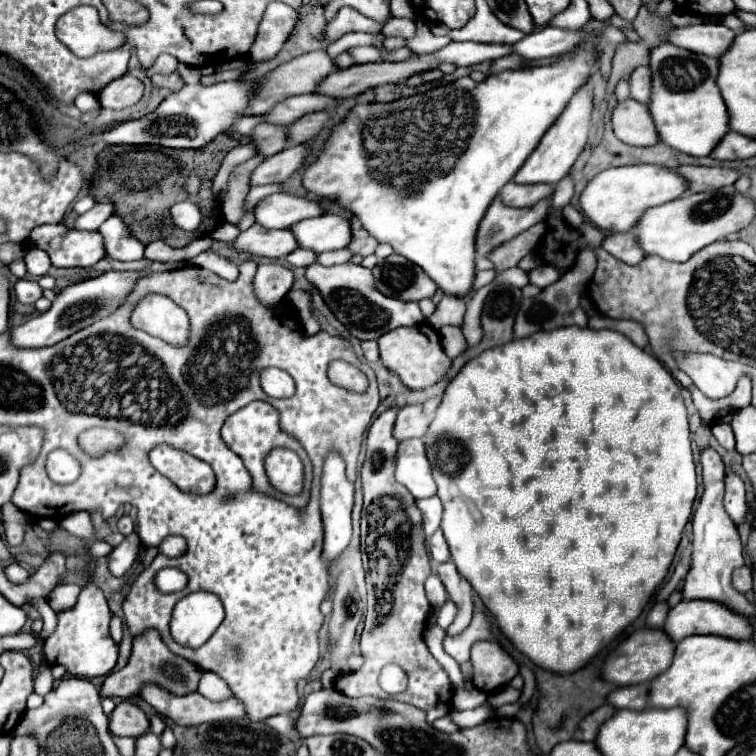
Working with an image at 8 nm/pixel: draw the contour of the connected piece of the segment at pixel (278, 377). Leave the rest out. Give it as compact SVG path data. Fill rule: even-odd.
M267 368L261 370L261 388L271 398L289 398L295 392L295 382L287 372L279 368ZM285 382L287 382L287 392L285 392Z

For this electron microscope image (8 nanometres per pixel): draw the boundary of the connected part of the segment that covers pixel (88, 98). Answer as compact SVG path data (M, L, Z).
M79 94L77 96L77 100L75 100L75 106L81 110L81 108L87 108L87 112L99 112L103 106L101 106L101 102L99 102L99 98L97 96L93 96L93 94Z

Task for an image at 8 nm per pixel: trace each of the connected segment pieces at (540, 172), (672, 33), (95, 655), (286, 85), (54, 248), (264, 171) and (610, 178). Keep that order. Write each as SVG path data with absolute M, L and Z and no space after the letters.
M587 82L587 84L583 84L583 88L579 88L573 94L567 108L559 114L559 118L543 134L541 142L531 152L531 156L525 160L525 164L517 170L513 180L517 184L539 184L539 182L557 184L563 176L567 176L575 158L587 146L587 140L589 140L589 134L591 134L591 128L593 128L593 110L595 110L593 92L591 92L591 84Z
M715 22L669 30L669 42L683 46L691 52L699 52L715 58L719 58L727 48L731 48L733 38L735 38L735 32L731 28Z
M87 584L83 586L83 592L79 594L77 606L71 610L65 610L57 614L59 624L57 630L45 640L45 662L47 664L59 664L67 670L71 676L105 676L113 670L119 648L109 636L109 620L111 620L111 610L105 602L105 596L97 584Z
M315 50L315 52L307 52L303 56L297 56L285 64L281 64L279 68L275 68L273 72L269 72L261 82L259 82L259 94L257 98L249 104L247 114L249 116L259 116L269 112L275 104L283 102L289 96L297 96L297 94L311 94L317 90L317 84L323 82L323 78L327 78L327 74L339 70L333 62L333 58L325 52L325 50Z
M43 224L31 232L31 246L45 250L57 268L93 266L105 258L103 236L99 232L65 230L63 224Z
M307 144L285 148L283 152L267 158L261 166L255 168L251 176L251 186L285 182L291 174L295 174L305 164L309 154L311 154L311 148Z
M655 164L607 168L585 186L581 194L581 210L585 218L601 230L629 232L635 228L635 222L639 222L647 208L671 202L685 192L687 180L679 178L679 174L669 168L661 168Z

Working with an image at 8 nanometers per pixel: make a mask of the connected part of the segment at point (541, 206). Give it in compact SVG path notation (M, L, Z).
M495 196L475 236L477 254L487 256L491 254L491 250L495 250L495 246L501 246L503 242L515 238L517 234L531 228L533 224L543 222L547 218L549 204L551 204L549 200L541 200L531 208L511 208L511 206L503 206L501 198Z

